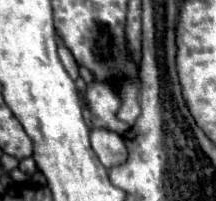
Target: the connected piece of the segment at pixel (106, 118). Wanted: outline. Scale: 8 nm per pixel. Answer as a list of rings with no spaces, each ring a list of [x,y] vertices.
[[[89,84],[87,86],[87,100],[91,110],[91,124],[95,128],[107,128],[117,134],[127,132],[127,124],[115,120],[115,112],[119,110],[119,100],[115,100],[115,92],[111,88],[103,88],[103,84]]]

